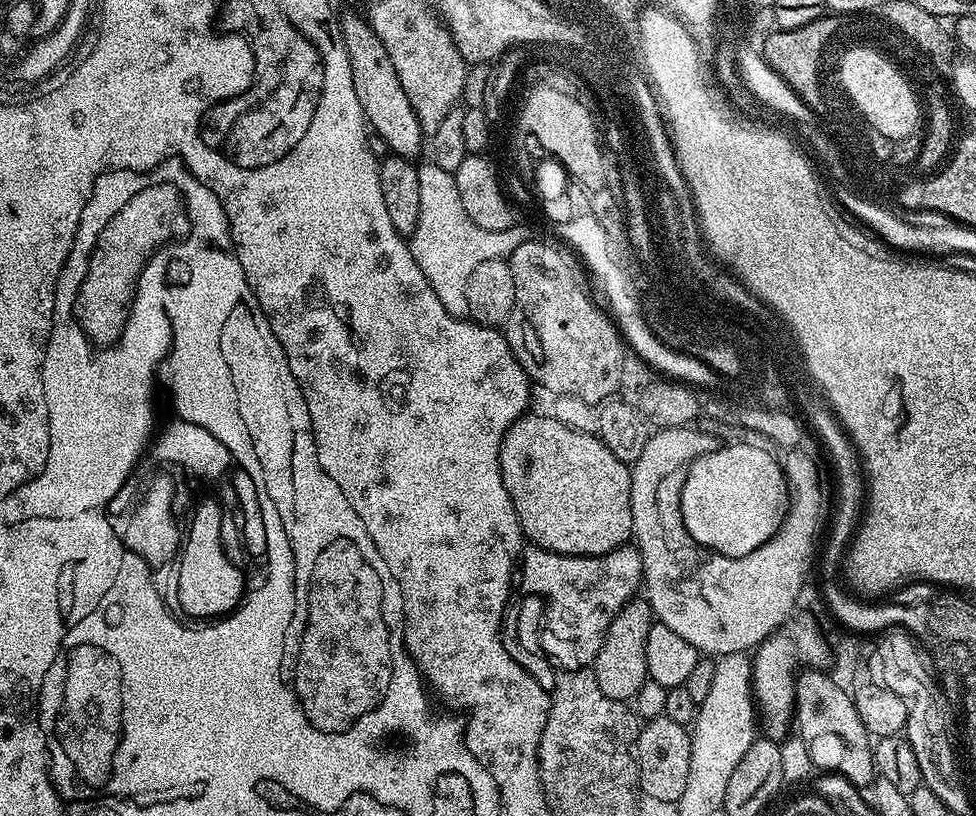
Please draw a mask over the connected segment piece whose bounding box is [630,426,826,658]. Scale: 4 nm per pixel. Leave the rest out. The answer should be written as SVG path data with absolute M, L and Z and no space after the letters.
M685 426L683 428L660 428L653 431L645 442L645 448L641 452L641 456L631 465L632 485L630 486L630 510L632 511L632 535L634 537L635 547L640 549L640 557L642 558L642 570L644 578L642 581L643 591L646 593L648 605L652 608L652 615L659 623L670 626L670 630L674 630L674 634L678 634L681 638L686 638L686 642L690 642L690 646L696 648L697 653L707 654L712 658L729 656L735 652L747 653L749 650L755 649L766 639L772 635L777 628L781 627L793 615L792 607L796 604L796 599L800 596L800 591L804 588L804 579L808 576L808 571L812 568L812 555L817 555L816 543L821 543L820 531L822 533L826 528L826 514L824 518L824 488L820 485L820 468L801 450L792 450L787 453L786 458L783 457L782 467L784 477L788 486L788 512L785 514L783 522L777 532L770 539L758 546L757 549L751 550L744 557L728 557L722 553L714 552L709 548L697 544L694 537L687 532L686 526L683 524L682 506L680 505L680 495L683 492L683 484L686 482L688 468L700 456L708 455L715 451L718 447L718 440L713 433L705 431L703 427Z

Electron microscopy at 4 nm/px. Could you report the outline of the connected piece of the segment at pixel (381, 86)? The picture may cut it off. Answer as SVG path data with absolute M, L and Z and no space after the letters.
M352 12L346 13L342 18L339 17L338 27L354 78L354 94L358 94L358 102L362 106L369 129L388 143L389 153L405 158L415 157L415 152L419 148L421 151L425 143L426 133L420 127L414 108L406 98L406 90L402 90L402 82L398 82L394 62L390 62L390 54L386 54L382 38L374 34L374 30L363 15L355 16Z

